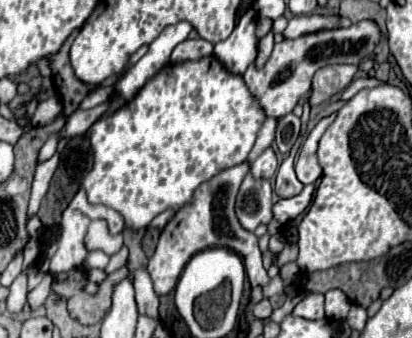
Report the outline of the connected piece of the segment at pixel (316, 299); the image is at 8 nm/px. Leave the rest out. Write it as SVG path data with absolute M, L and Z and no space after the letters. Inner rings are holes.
M309 293L303 297L301 303L297 303L297 307L293 309L295 317L303 317L303 319L325 319L325 311L323 311L323 295L321 293Z

